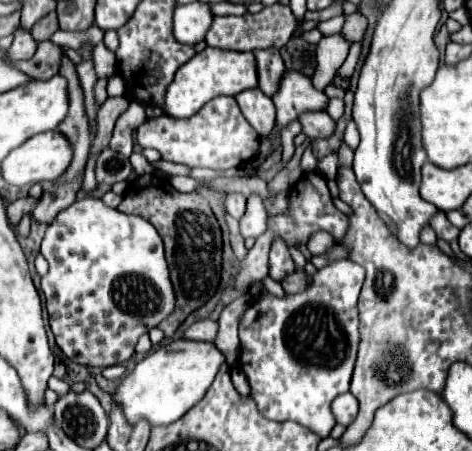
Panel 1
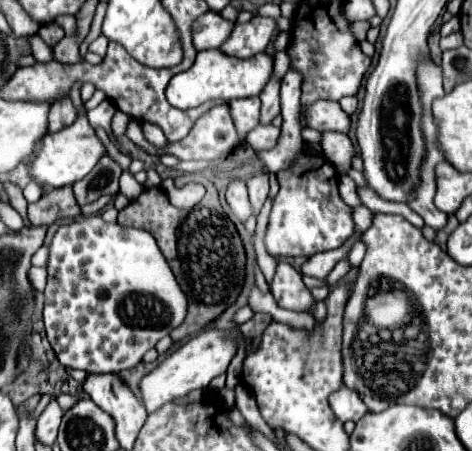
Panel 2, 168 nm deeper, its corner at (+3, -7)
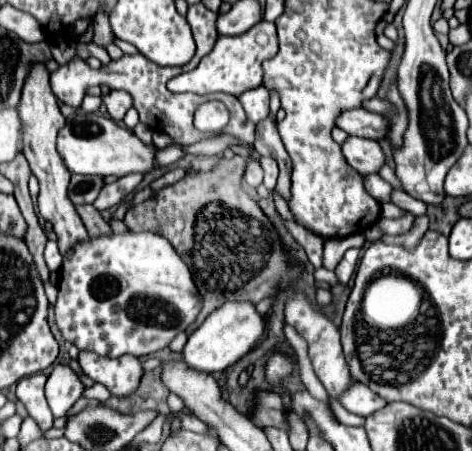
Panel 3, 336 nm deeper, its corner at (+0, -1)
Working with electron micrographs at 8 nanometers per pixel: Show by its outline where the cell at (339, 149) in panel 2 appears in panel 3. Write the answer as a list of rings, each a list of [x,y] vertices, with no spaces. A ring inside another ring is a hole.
[[[349,137],[343,143],[343,155],[345,155],[347,163],[363,175],[379,173],[379,169],[385,165],[385,153],[383,153],[381,145],[371,139]]]

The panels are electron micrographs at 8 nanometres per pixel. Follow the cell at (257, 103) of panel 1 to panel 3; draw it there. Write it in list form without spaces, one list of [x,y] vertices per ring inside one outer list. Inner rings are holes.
[[[263,85],[255,87],[251,91],[245,91],[239,97],[239,101],[241,101],[247,117],[253,123],[259,123],[259,121],[263,121],[269,115],[269,91]]]

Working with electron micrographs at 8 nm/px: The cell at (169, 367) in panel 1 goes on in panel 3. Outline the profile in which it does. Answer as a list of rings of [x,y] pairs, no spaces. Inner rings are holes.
[[[227,301],[225,305],[221,305],[221,309],[215,309],[189,335],[189,341],[183,349],[183,361],[197,371],[205,371],[205,373],[223,371],[255,347],[265,327],[267,327],[267,321],[263,315],[257,313],[255,305],[249,305],[249,301]]]

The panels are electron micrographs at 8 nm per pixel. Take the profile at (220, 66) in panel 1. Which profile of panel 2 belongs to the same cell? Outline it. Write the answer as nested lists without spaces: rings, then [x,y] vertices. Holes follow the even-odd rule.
[[[208,49],[196,55],[196,61],[188,71],[178,73],[174,75],[174,79],[170,79],[166,87],[166,99],[176,109],[194,109],[212,99],[232,101],[240,97],[258,97],[262,87],[270,79],[272,69],[274,69],[274,61],[268,53],[254,55],[250,59],[234,59],[224,55],[222,51]]]

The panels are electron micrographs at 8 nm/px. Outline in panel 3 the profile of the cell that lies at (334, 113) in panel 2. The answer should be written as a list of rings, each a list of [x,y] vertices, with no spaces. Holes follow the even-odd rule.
[[[365,109],[343,111],[337,119],[337,127],[347,131],[349,135],[373,141],[385,141],[389,137],[389,119],[385,115],[371,113]]]

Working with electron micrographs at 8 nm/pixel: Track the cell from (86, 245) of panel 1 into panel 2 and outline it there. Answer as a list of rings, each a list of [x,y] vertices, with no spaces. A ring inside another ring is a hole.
[[[80,215],[78,219],[68,221],[66,225],[60,225],[50,247],[48,247],[48,283],[44,289],[44,325],[46,325],[46,335],[48,341],[58,357],[58,361],[64,367],[70,369],[82,369],[86,373],[120,373],[124,369],[130,369],[142,361],[142,355],[156,345],[158,339],[166,337],[174,327],[178,327],[184,317],[186,317],[186,295],[182,293],[178,281],[174,279],[162,251],[158,249],[154,237],[144,231],[144,229],[134,229],[134,227],[122,227],[118,223],[106,223],[100,215]]]

